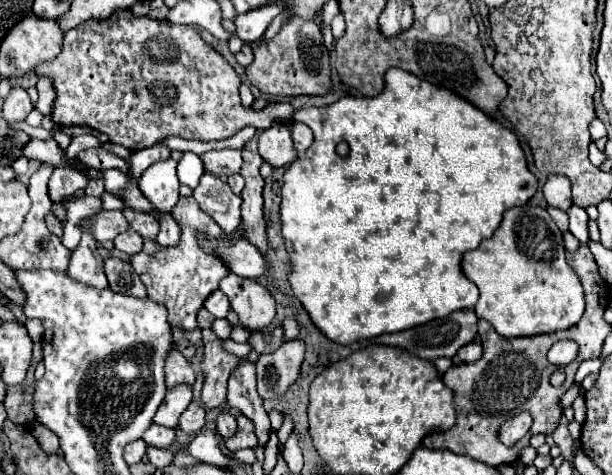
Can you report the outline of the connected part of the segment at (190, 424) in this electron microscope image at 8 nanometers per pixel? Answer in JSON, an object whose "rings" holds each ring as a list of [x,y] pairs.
{"rings":[[[191,403],[179,417],[179,429],[185,433],[197,433],[205,425],[205,409],[199,403]]]}

